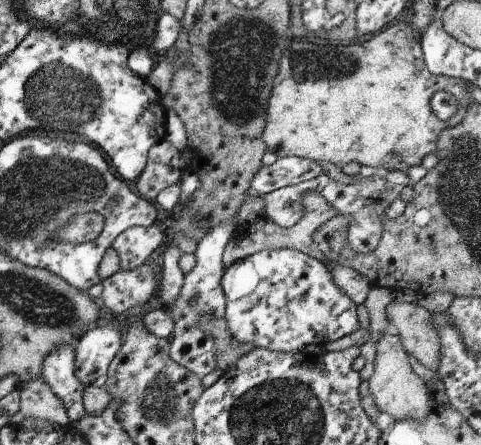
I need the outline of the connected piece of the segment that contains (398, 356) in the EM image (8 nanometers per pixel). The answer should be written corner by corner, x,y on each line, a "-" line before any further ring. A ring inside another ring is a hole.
384,335
376,343
374,374
368,382
369,391
379,412
392,416
398,422
401,420
424,422
424,418
436,409
425,382
412,370
408,354
404,350
399,335

